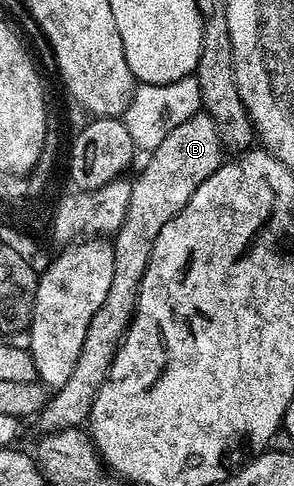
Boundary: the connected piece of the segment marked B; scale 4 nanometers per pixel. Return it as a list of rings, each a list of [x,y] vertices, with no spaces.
[[[199,111],[177,129],[170,130],[166,139],[147,153],[148,161],[144,169],[132,180],[130,206],[126,206],[126,218],[122,226],[114,233],[111,241],[114,254],[114,278],[110,282],[110,290],[106,293],[106,302],[98,306],[94,318],[90,318],[90,326],[86,330],[86,338],[82,342],[82,350],[78,354],[78,362],[74,362],[74,370],[70,378],[60,388],[51,393],[43,410],[38,413],[38,421],[45,433],[60,432],[63,428],[80,428],[87,421],[88,411],[96,397],[116,348],[132,321],[136,312],[136,295],[140,289],[142,274],[148,265],[150,250],[154,246],[154,238],[158,238],[158,230],[177,216],[190,202],[190,194],[210,178],[214,170],[222,163],[222,145],[213,120],[204,111]]]

